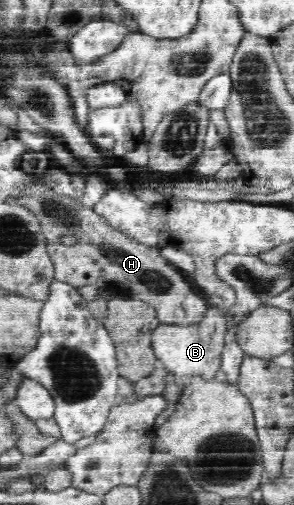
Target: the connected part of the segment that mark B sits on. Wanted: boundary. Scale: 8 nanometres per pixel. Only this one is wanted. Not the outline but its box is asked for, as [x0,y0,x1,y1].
[153,307,226,389]

